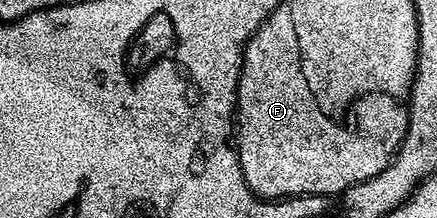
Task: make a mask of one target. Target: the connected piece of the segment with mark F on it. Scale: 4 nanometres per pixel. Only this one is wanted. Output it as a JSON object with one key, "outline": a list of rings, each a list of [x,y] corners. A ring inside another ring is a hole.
{"outline":[[[285,16],[285,20],[277,20],[277,24],[285,24],[285,32],[277,36],[281,44],[273,44],[269,36],[261,40],[260,28],[246,44],[241,62],[234,115],[235,147],[241,160],[241,173],[249,189],[263,200],[342,195],[351,186],[379,174],[393,161],[409,125],[406,105],[396,97],[369,93],[357,108],[359,126],[352,132],[334,127],[319,114],[313,116],[309,94],[303,92],[305,86],[299,88],[293,84],[293,66],[297,58],[293,42],[295,22],[291,16]],[[273,48],[281,48],[281,56],[289,52],[289,60],[265,64],[269,56],[277,56]]]}

